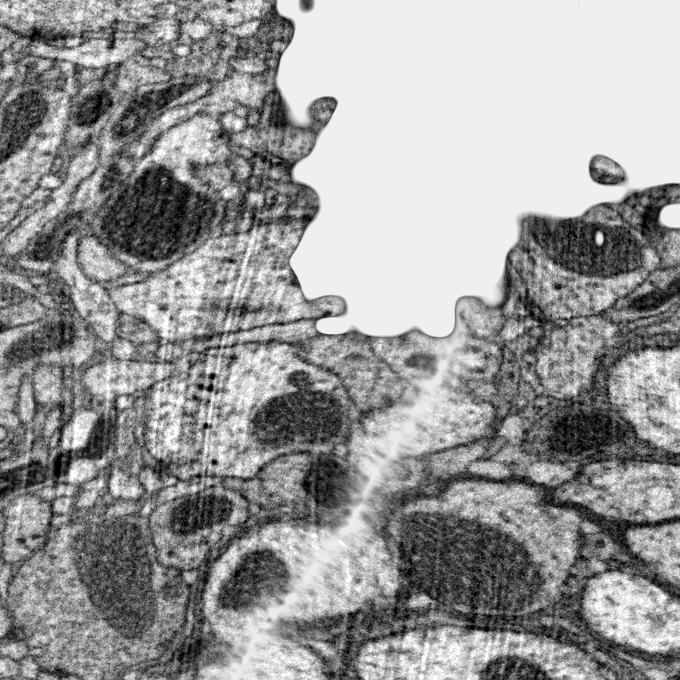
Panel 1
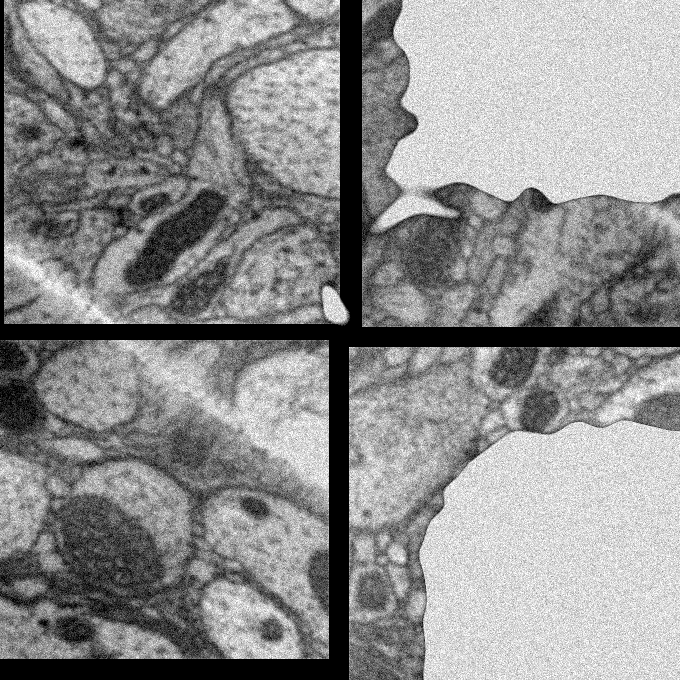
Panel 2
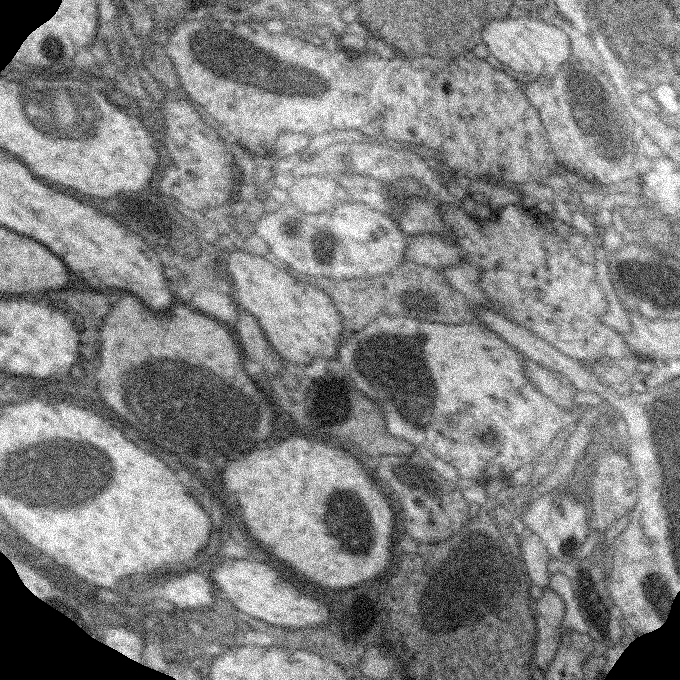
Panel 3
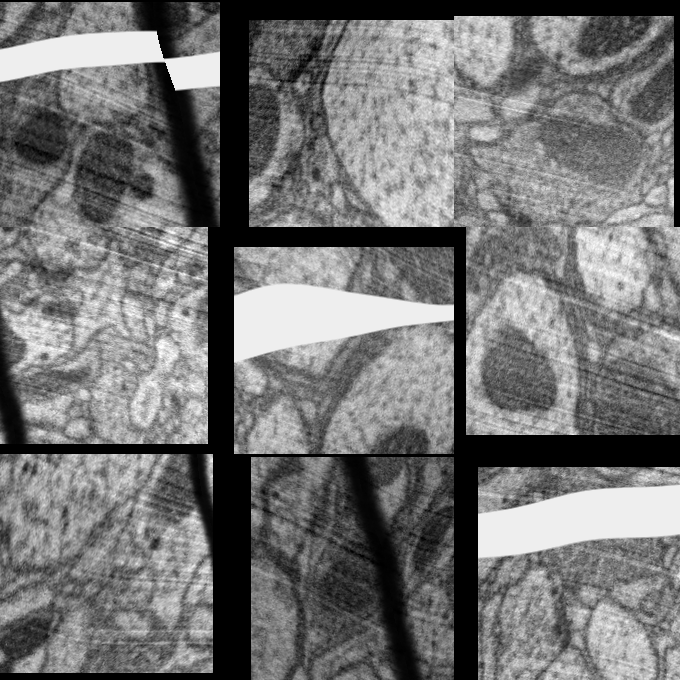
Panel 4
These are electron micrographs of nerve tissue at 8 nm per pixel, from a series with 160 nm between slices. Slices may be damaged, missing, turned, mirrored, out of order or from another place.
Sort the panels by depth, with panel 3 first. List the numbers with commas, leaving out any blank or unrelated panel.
3, 1, 4, 2

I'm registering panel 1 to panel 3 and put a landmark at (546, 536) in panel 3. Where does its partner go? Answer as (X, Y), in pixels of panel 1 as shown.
(79, 488)

